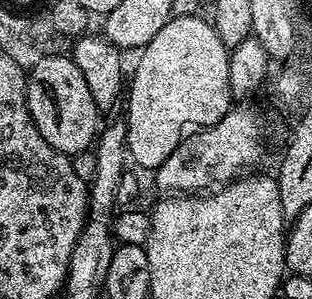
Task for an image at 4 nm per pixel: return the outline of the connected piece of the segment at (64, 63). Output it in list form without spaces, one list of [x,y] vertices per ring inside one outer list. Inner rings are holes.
[[[39,55],[39,60],[34,65],[29,65],[26,78],[26,101],[28,110],[32,114],[32,122],[36,122],[36,130],[44,134],[44,142],[56,150],[65,152],[67,156],[77,157],[77,152],[82,152],[95,143],[100,131],[100,113],[96,102],[92,102],[92,94],[88,94],[88,82],[84,82],[84,74],[76,66],[76,62],[69,55]]]

